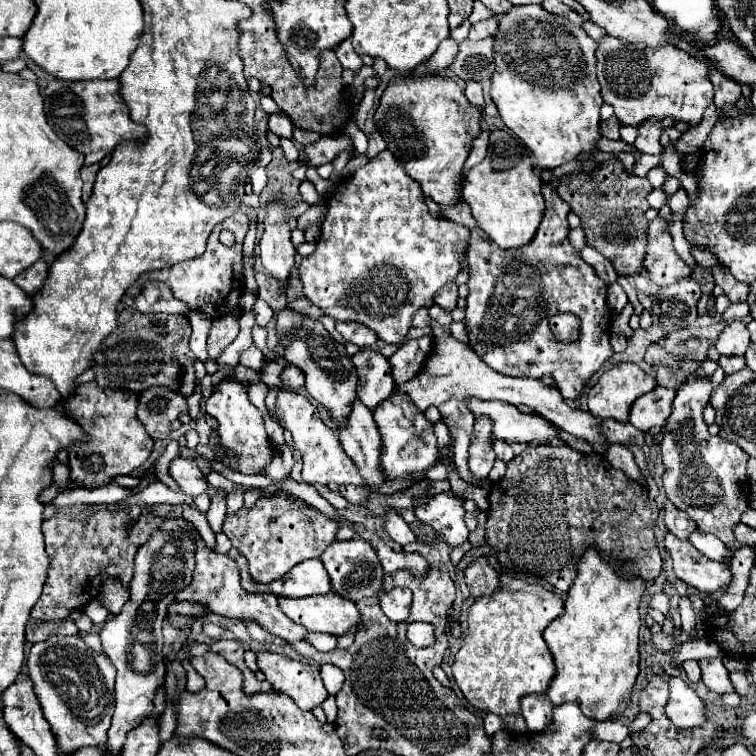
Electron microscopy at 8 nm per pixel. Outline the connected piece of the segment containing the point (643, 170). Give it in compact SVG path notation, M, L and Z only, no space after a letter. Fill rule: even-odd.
M663 152L659 155L640 154L633 167L633 174L646 177L648 172L662 160Z

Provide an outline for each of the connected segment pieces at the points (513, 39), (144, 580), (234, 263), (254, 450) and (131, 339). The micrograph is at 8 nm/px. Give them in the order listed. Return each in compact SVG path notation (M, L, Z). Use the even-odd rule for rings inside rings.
M528 4L528 6L514 6L510 12L498 16L498 32L494 34L494 64L496 70L492 74L492 88L490 88L490 98L494 100L502 122L526 144L526 148L534 154L538 168L542 170L552 170L566 160L578 160L582 154L592 154L596 152L596 142L602 138L600 134L600 106L602 106L602 96L600 96L600 84L596 78L596 42L576 24L570 24L570 20L562 16L554 16L546 12L538 4Z
M156 532L144 546L140 546L134 564L134 578L130 584L130 600L122 608L120 616L114 616L102 626L100 640L102 648L116 666L116 712L108 730L108 748L112 752L122 750L126 732L136 728L144 718L150 716L156 688L164 684L164 656L162 656L162 622L174 594L186 588L192 580L194 570L194 544L186 534L174 538Z
M238 212L234 218L228 218L224 222L220 222L210 238L208 238L208 248L202 256L194 258L194 260L184 260L184 262L178 262L166 270L158 270L158 272L150 272L142 278L150 278L150 280L158 280L158 282L164 282L174 298L186 302L192 310L200 310L204 312L206 316L210 318L220 318L220 316L226 316L230 312L236 310L238 306L238 298L244 290L244 278L242 278L242 240L246 236L246 230L248 230L248 218ZM222 230L230 230L234 236L236 236L236 242L234 246L224 246L218 236Z
M228 374L212 392L212 396L206 400L206 412L212 414L218 420L218 434L222 440L222 446L236 450L236 460L228 466L232 470L238 470L242 474L260 474L262 466L266 466L274 454L274 448L268 440L266 428L264 428L264 416L262 412L250 402L248 388Z
M122 308L118 314L118 326L116 332L112 332L104 342L102 350L94 356L94 370L96 370L96 382L102 388L126 388L130 392L140 394L142 390L150 386L168 386L172 390L182 392L184 396L190 396L194 392L194 360L190 346L190 322L186 316L180 314L142 314L134 308Z

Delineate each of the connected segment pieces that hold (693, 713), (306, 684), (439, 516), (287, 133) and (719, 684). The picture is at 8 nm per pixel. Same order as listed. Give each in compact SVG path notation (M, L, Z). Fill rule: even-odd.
M668 676L670 700L666 704L666 716L678 728L694 728L706 722L706 710L700 696L678 676Z
M258 652L256 658L258 668L264 672L272 688L288 694L302 710L312 710L326 700L328 692L322 684L318 666L302 664L274 652Z
M454 492L436 494L424 506L418 506L414 512L448 546L458 548L464 542L468 542L468 528L464 524L462 498L458 498Z
M276 112L276 114L270 114L268 118L268 130L274 132L276 136L282 136L282 138L292 138L292 120L288 114L284 112Z
M702 658L702 660L698 660L698 664L700 664L700 670L702 670L702 680L710 690L714 690L718 694L734 692L734 686L728 678L728 672L722 664L722 658L712 658L712 660Z

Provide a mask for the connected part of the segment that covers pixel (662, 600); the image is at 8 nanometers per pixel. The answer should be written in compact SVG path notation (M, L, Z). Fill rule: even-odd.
M658 592L658 594L652 596L652 600L650 600L650 608L660 610L664 616L668 616L668 614L672 612L672 608L670 608L670 598L668 598L664 592Z

